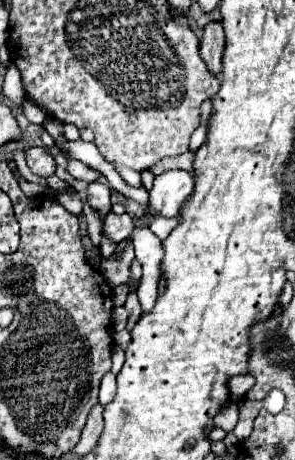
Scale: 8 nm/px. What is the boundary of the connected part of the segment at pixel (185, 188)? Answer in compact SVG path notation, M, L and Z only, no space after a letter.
M169 170L155 178L149 192L149 212L139 218L139 226L147 228L155 216L175 218L179 208L193 192L193 176L185 170Z

